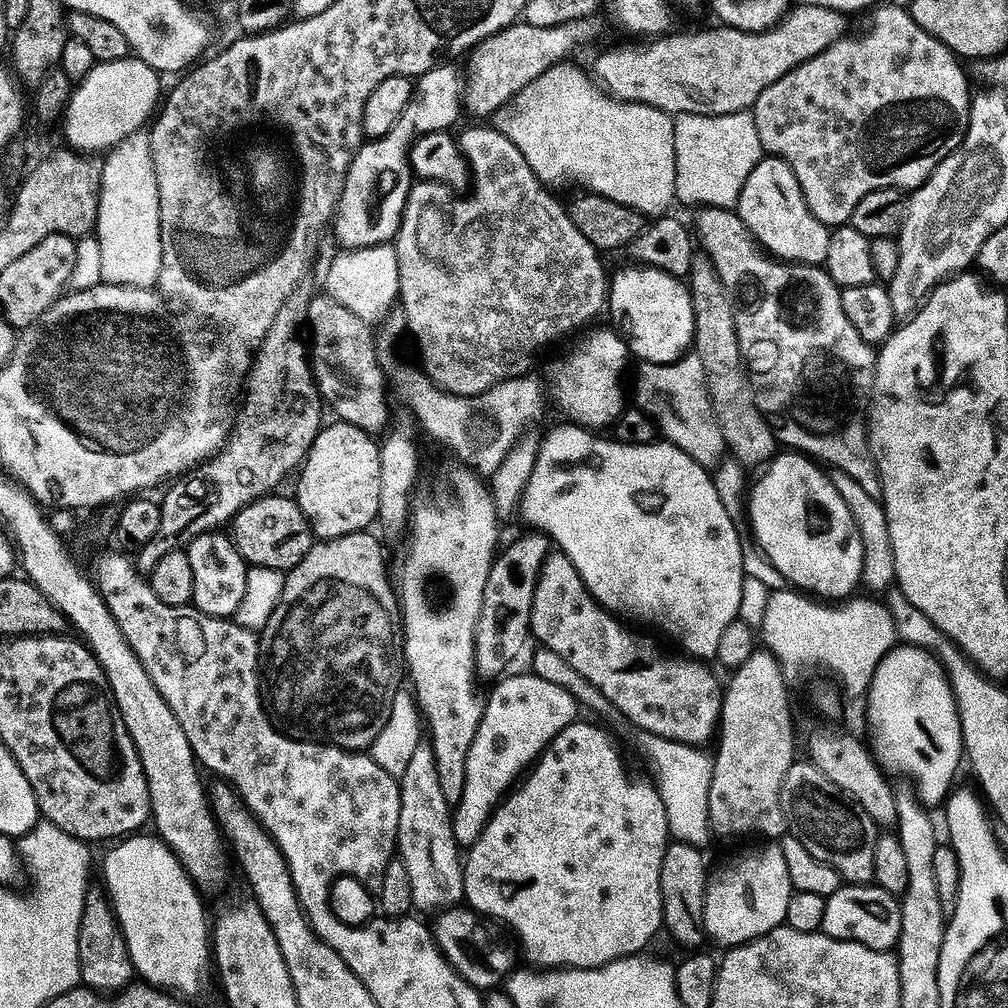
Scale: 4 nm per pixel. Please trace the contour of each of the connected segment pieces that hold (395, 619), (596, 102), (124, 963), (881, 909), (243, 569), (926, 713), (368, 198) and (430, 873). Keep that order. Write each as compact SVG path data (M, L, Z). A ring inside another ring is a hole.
M371 531L346 534L342 538L322 540L312 545L312 549L302 562L298 563L284 577L282 598L270 618L268 627L259 637L260 659L262 661L262 699L264 711L278 732L284 733L292 740L303 740L310 744L330 744L343 752L364 754L372 747L372 743L382 734L386 722L392 713L396 693L401 691L400 679L406 676L406 661L402 655L402 613L398 601L398 592L388 581L388 568L384 565L384 548L380 540L372 536Z
M572 62L559 63L546 70L522 93L523 99L519 101L519 104L521 103L520 112L514 113L512 120L508 120L502 125L504 135L512 139L514 146L518 146L518 150L528 159L536 177L546 186L553 186L552 184L581 184L584 187L581 189L587 190L591 195L605 196L608 200L618 202L622 206L638 210L645 218L659 218L665 215L671 209L668 207L677 203L675 194L675 119L669 116L667 112L651 108L648 104L626 104L622 100L615 99L609 96L603 88L597 86L589 73L588 76L582 69L575 68Z
M94 891L84 901L80 933L78 934L78 958L83 987L101 994L115 994L133 981L134 969L126 938L122 934L116 911L103 891Z
M872 884L842 886L838 894L826 899L826 918L822 918L824 935L866 946L870 950L892 952L902 932L902 904L897 897Z
M220 530L202 532L187 545L190 567L194 570L192 604L204 615L214 619L232 620L246 598L246 582L250 565L236 549L231 535Z
M897 646L878 665L866 693L867 700L868 724L872 727L873 738L876 739L876 763L885 773L897 772L898 775L912 780L916 787L915 795L921 805L929 809L936 808L939 804L941 807L953 791L952 779L960 768L960 759L962 762L966 756L959 710L944 665L925 648Z
M437 66L419 77L412 85L410 102L402 110L402 118L381 140L365 143L352 159L344 175L344 189L330 225L336 240L344 250L391 245L400 233L408 195L414 187L414 173L409 160L412 146L422 137L435 132L448 132L460 120L465 81L452 68Z
M422 742L418 750L414 750L414 758L404 776L399 777L400 801L402 814L398 822L398 859L406 866L410 873L410 886L414 894L414 905L424 912L439 913L463 905L464 898L464 864L462 863L462 849L454 838L452 821L454 819L453 805L446 802L446 794L442 794L442 782L438 782L438 766L432 753L431 743Z

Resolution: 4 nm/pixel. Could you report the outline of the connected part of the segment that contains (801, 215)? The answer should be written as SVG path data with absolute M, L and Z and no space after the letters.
M764 158L753 170L742 189L740 201L736 204L735 211L746 222L750 234L760 243L765 252L775 259L789 264L811 264L823 266L826 262L826 254L830 254L830 238L832 232L814 214L810 214L810 206L806 206L806 198L802 194L802 186L798 186L798 178L794 170L785 160Z

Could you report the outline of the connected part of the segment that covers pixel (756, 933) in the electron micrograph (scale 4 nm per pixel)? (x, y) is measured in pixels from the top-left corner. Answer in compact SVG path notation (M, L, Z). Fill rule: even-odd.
M768 842L757 852L748 852L725 868L711 873L708 893L704 903L704 931L707 939L721 944L721 949L737 948L752 944L758 938L770 934L786 924L786 910L790 910L793 894L790 869L782 855L779 843Z

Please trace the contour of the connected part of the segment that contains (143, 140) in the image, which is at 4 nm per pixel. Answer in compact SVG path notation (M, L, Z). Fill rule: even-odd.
M144 130L136 132L131 138L124 140L111 156L112 168L106 166L102 170L100 216L95 229L102 250L102 272L107 283L119 284L121 288L152 290L159 285L162 258L165 254L160 237L160 195L152 156L151 135Z

